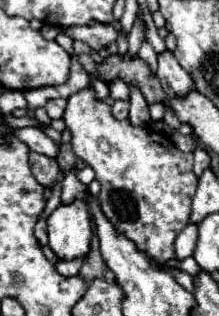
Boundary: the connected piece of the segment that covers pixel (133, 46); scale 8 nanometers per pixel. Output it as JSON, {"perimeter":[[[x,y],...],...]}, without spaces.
{"perimeter":[[[136,16],[136,20],[134,20],[134,26],[132,26],[132,28],[130,28],[130,32],[128,32],[128,44],[130,44],[130,50],[132,50],[132,54],[138,54],[138,48],[140,48],[140,44],[142,44],[142,40],[144,40],[142,22],[140,22],[140,18]]]}

